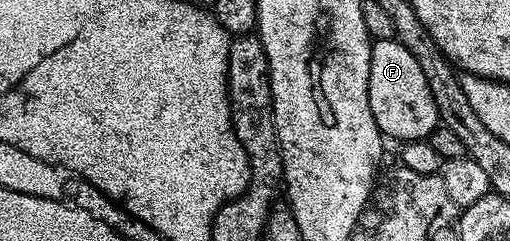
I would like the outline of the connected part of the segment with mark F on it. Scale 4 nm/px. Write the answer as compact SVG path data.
M390 37L372 43L368 104L381 135L401 138L401 143L407 144L433 135L438 129L440 112L418 60L403 41L396 41Z

